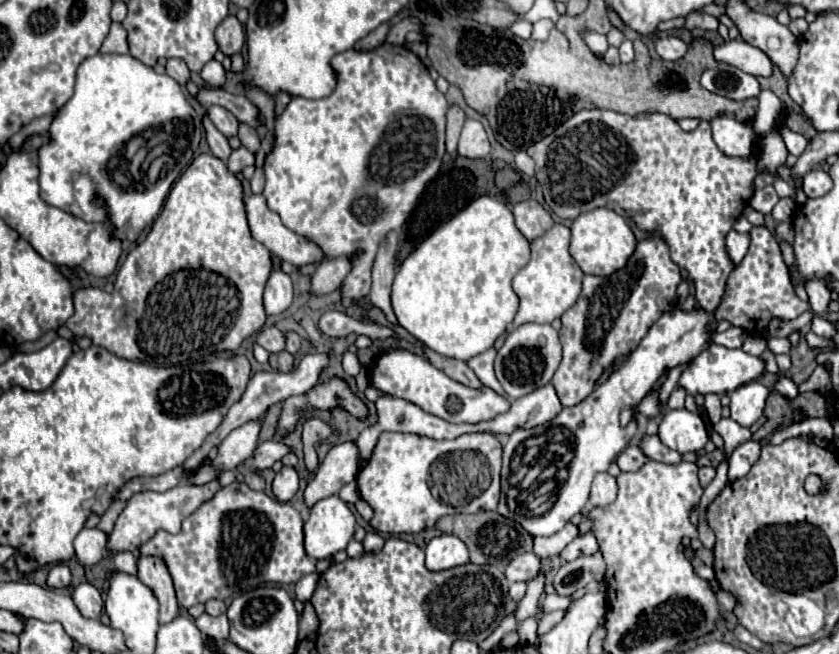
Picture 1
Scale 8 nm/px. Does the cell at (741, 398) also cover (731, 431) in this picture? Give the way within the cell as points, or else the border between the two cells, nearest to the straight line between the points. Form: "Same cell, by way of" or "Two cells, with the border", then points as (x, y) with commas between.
Two cells, with the border (730, 417), (735, 422), (737, 422), (737, 424), (740, 424), (743, 427), (750, 428)

